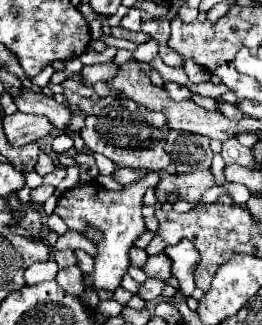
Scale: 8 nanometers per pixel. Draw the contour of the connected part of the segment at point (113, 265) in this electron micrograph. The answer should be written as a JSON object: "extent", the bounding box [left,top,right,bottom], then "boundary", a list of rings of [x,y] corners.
{"extent":[55,172,160,292],"boundary":[[[159,172],[148,173],[143,180],[133,182],[125,186],[121,192],[111,192],[99,186],[97,182],[87,182],[87,184],[77,184],[75,188],[63,192],[59,196],[55,214],[61,216],[61,220],[67,224],[69,230],[75,230],[83,234],[87,226],[101,230],[101,240],[95,244],[97,246],[97,256],[93,258],[95,266],[89,274],[83,274],[83,284],[89,290],[109,290],[115,292],[115,288],[121,284],[121,276],[129,268],[129,250],[133,242],[145,232],[143,230],[143,194],[147,188],[155,188],[160,179]]]}

